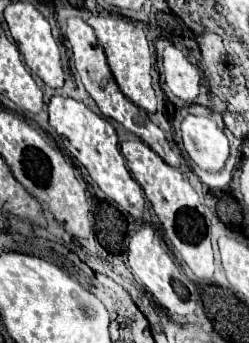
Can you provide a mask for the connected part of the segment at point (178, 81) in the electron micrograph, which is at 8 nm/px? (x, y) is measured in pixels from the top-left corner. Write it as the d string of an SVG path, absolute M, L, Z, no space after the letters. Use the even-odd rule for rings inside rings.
M166 48L164 56L164 78L166 86L184 102L194 102L200 88L200 74L188 62L188 58L178 48Z

